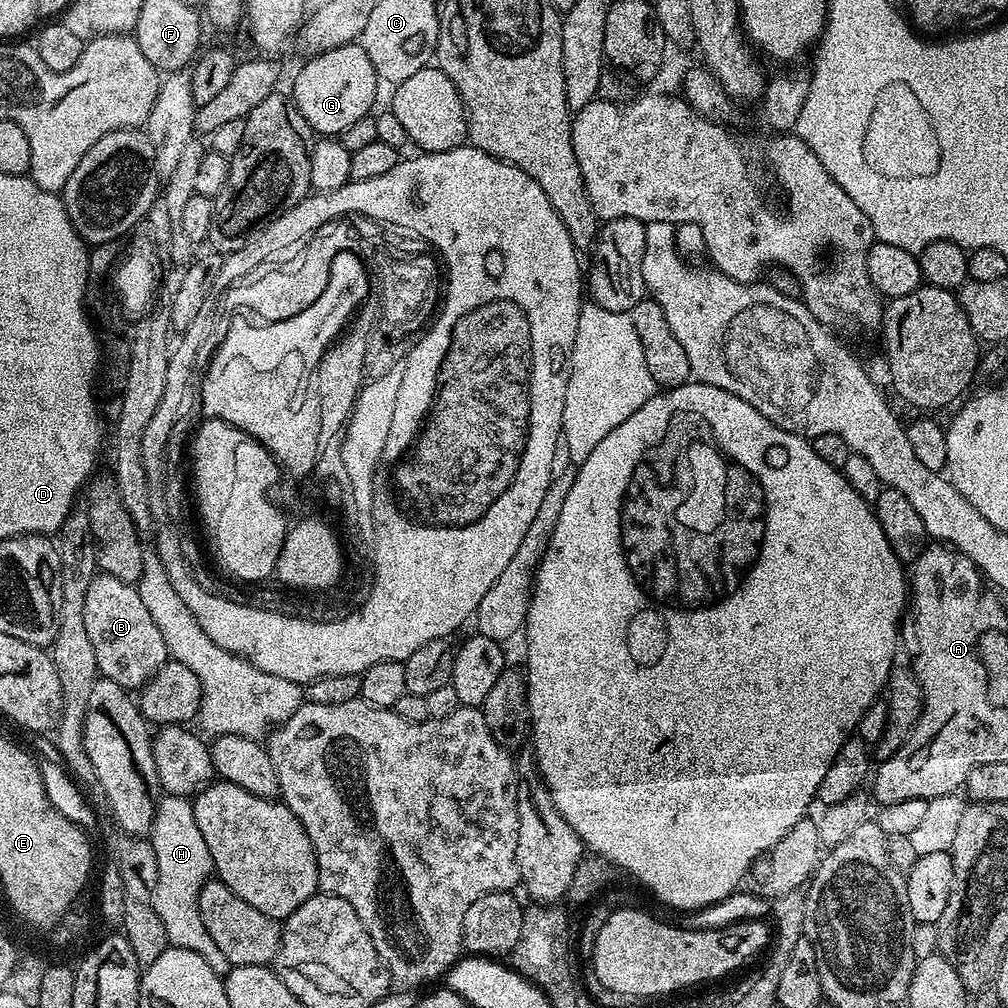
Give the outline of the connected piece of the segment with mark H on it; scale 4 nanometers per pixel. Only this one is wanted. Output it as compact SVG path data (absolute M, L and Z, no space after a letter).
M164 794L157 799L150 839L158 858L158 882L152 889L152 901L154 910L158 910L158 918L162 918L162 926L166 926L169 945L192 950L200 954L214 971L227 973L230 965L226 954L214 946L214 938L210 938L198 910L198 894L213 875L214 869L210 850L206 850L206 841L202 839L202 830L198 830L198 822L194 822L189 797Z

